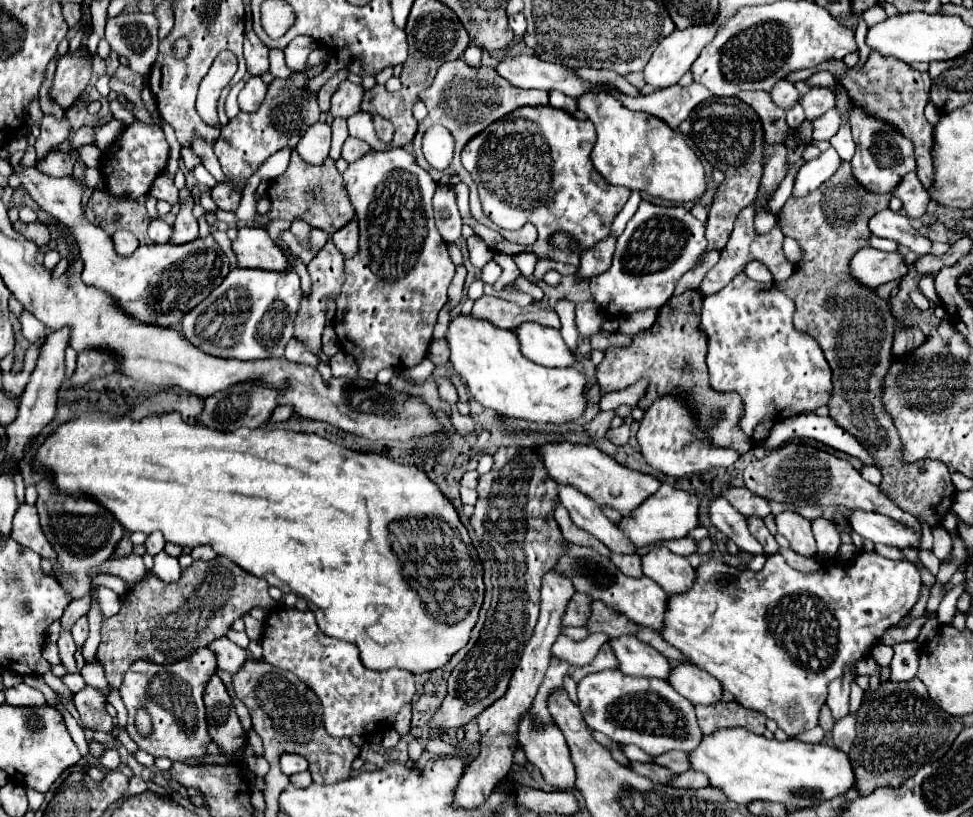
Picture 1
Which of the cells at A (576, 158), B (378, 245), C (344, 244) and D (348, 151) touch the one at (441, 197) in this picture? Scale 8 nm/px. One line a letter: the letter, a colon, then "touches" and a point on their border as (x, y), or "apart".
A: touches (458, 209)
B: touches (434, 218)
C: apart
D: apart

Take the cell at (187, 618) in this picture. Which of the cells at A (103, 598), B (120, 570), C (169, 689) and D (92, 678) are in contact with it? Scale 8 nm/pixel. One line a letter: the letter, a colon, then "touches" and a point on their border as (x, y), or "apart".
A: touches (114, 614)
B: touches (132, 590)
C: touches (159, 664)
D: touches (104, 671)

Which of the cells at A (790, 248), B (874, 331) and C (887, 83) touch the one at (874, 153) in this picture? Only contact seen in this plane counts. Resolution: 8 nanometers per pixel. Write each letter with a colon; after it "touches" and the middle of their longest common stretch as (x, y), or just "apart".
A: apart
B: touches (861, 185)
C: touches (892, 127)

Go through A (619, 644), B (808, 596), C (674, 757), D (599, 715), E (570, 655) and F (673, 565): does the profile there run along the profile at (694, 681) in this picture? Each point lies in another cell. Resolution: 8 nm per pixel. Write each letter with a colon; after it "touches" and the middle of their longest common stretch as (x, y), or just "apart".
A: touches (668, 674)
B: touches (707, 672)
C: apart
D: touches (680, 694)
E: apart
F: apart

